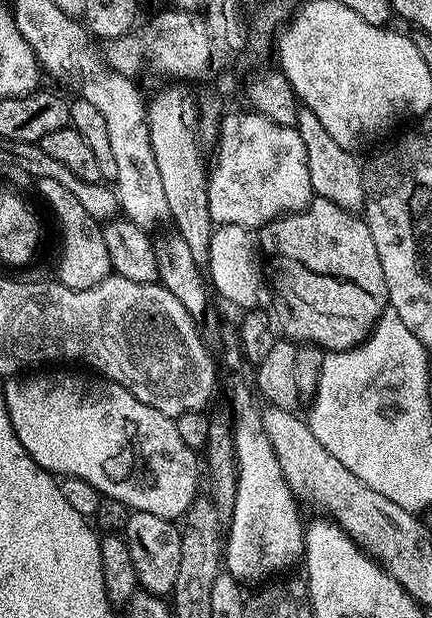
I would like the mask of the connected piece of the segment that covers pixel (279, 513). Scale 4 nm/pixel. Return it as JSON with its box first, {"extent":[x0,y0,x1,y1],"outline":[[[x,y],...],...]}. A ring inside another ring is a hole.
{"extent":[221,429,304,582],"outline":[[[231,429],[235,443],[235,473],[236,493],[235,501],[229,508],[231,526],[225,529],[225,544],[221,549],[221,561],[226,572],[230,573],[236,581],[266,582],[274,578],[274,573],[287,569],[291,564],[300,560],[303,551],[304,522],[299,522],[299,509],[297,498],[291,494],[290,487],[285,483],[281,465],[277,463],[269,437],[265,429]]]}

